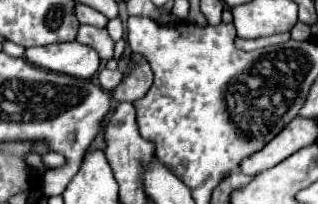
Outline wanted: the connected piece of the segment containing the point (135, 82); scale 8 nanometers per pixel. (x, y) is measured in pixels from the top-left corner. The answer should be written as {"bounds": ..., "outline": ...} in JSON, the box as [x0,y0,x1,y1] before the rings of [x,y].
{"bounds":[115,62,153,102],"outline":[[[141,62],[131,72],[133,74],[129,74],[129,78],[125,78],[123,86],[117,86],[117,90],[115,90],[115,98],[119,102],[125,102],[125,100],[135,102],[135,100],[143,98],[143,94],[147,94],[147,90],[151,88],[153,72],[147,62]]]}

